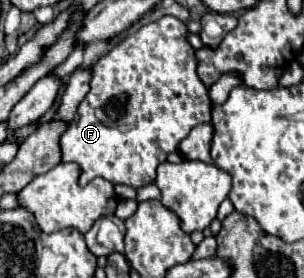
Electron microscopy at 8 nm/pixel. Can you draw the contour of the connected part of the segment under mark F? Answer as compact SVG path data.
M164 16L124 38L92 66L90 92L80 102L80 114L68 124L60 142L62 162L74 162L80 166L80 186L86 186L98 176L112 184L126 184L136 190L148 186L156 178L156 166L166 162L170 152L178 150L178 144L190 134L190 130L198 124L210 122L212 102L206 86L196 74L194 48L186 42L186 32L188 28L184 22L174 16Z

